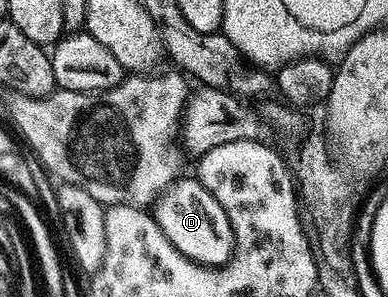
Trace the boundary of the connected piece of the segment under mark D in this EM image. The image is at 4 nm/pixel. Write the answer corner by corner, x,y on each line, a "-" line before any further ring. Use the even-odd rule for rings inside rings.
174,179
156,197
151,208
151,215
156,220
159,230
188,260
197,264
216,266
224,264
233,253
233,231
227,214
211,193
201,185
200,180

